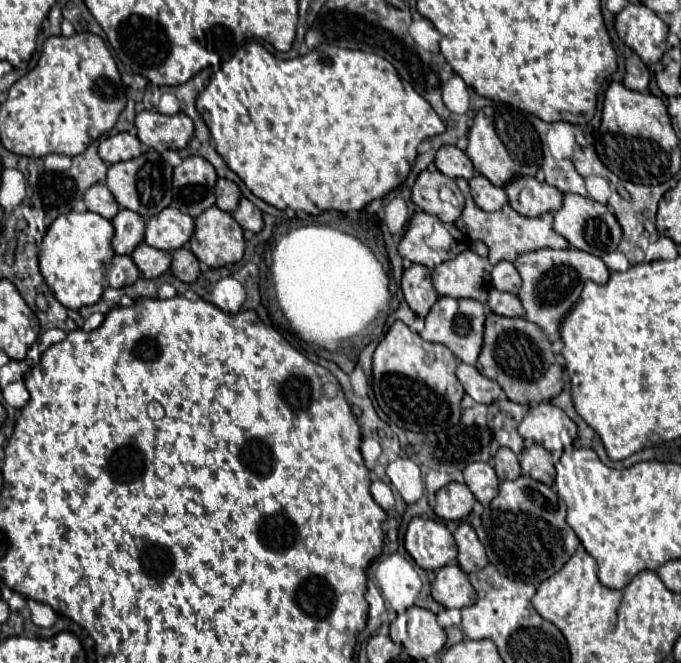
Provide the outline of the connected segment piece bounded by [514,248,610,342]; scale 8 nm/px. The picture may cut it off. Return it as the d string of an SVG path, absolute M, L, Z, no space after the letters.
M542 248L542 250L532 250L532 252L522 252L516 258L514 266L522 276L522 288L516 296L520 298L520 302L526 310L524 318L528 322L538 324L550 342L560 338L562 318L578 300L578 296L584 288L584 282L592 280L596 284L606 284L608 276L610 276L606 264L598 256L592 256L592 254L576 250L576 248L566 248L566 250Z

